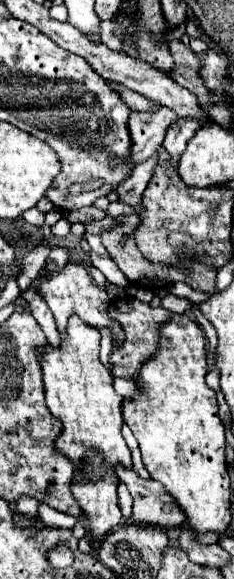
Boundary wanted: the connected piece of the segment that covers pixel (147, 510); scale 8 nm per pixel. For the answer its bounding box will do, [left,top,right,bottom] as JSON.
[117,466,185,528]

